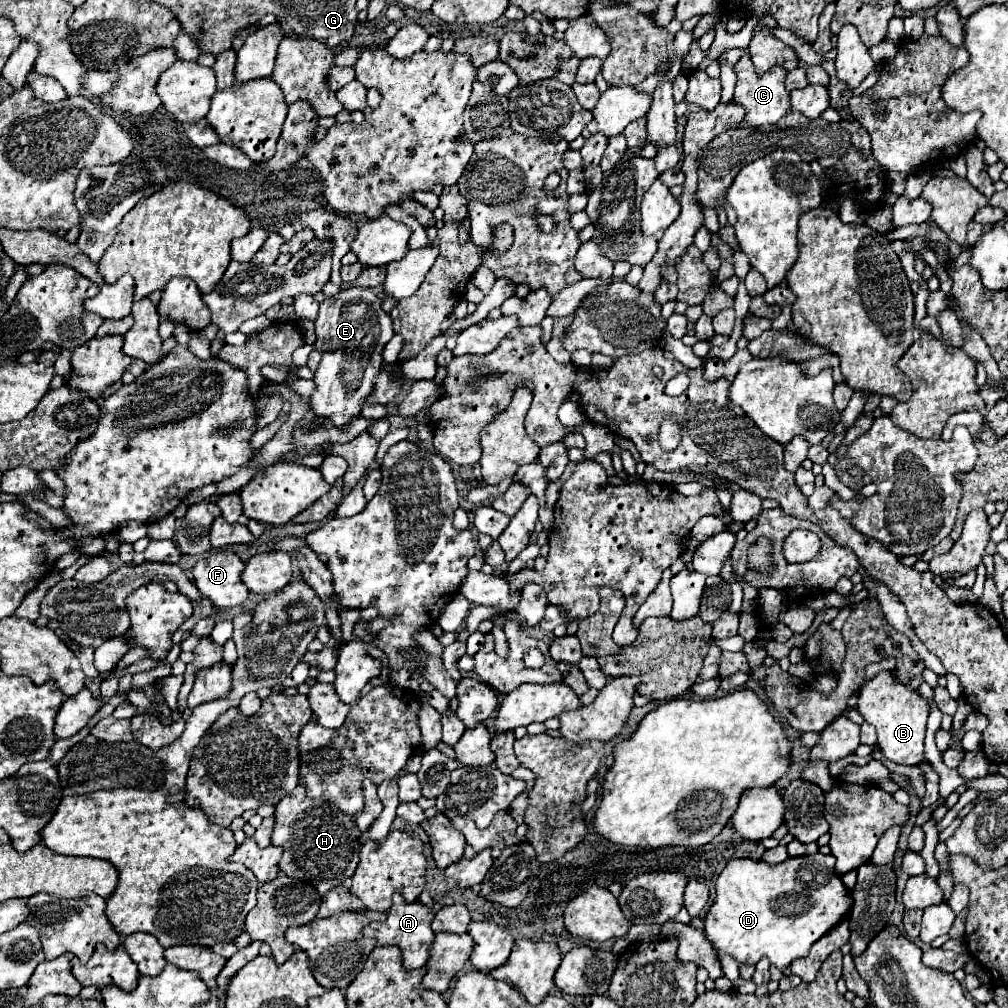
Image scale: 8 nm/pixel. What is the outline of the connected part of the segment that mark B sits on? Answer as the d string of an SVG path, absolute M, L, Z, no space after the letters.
M880 671L870 679L858 695L860 715L876 727L878 747L884 757L900 765L918 765L924 759L924 731L928 719L928 703L916 691L900 683L892 671Z

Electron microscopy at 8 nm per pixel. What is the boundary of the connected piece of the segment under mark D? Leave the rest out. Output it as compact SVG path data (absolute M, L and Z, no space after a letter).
M816 853L816 855L808 855L808 857L792 857L792 859L786 859L784 863L778 863L778 865L768 865L764 861L754 861L754 859L732 859L724 871L718 875L716 879L716 897L714 897L714 903L712 907L708 909L706 917L704 917L704 937L710 941L712 949L716 951L718 957L722 955L730 955L734 957L738 963L746 963L746 965L756 965L762 957L768 957L770 963L778 969L784 969L788 967L794 959L798 957L806 957L812 943L818 941L824 933L828 933L840 919L844 919L844 915L848 915L852 907L852 897L850 893L846 891L846 887L842 885L840 877L834 873L834 857L832 855L822 855L822 853Z

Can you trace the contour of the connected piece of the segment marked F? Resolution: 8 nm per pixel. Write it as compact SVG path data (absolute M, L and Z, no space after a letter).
M212 551L192 567L196 587L218 607L230 609L248 599L248 589L240 581L242 559L230 551Z

